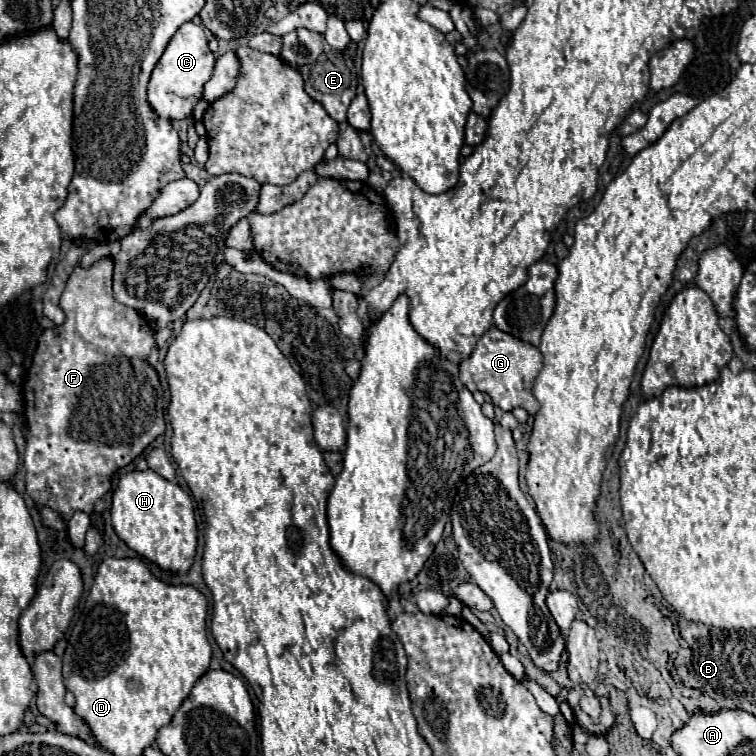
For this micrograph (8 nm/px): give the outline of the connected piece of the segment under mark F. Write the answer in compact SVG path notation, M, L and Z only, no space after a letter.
M101 257L91 267L75 265L59 303L65 321L41 333L23 390L28 430L23 457L27 495L59 511L65 523L76 511L92 513L95 501L111 489L113 475L165 433L163 389L157 371L147 363L149 351L155 347L155 331L135 309L115 301L111 277L111 257Z

